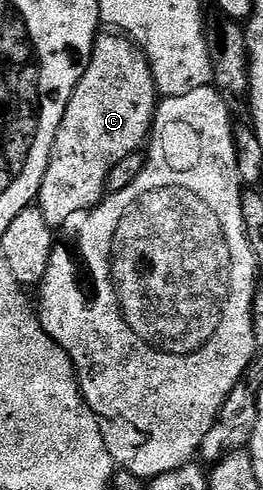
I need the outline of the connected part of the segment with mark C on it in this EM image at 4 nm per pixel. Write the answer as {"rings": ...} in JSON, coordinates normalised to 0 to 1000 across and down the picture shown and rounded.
{"rings":[[[452,65],[369,67],[335,137],[251,212],[236,253],[198,296],[175,359],[152,378],[144,418],[190,459],[228,465],[240,453],[266,451],[285,437],[316,439],[395,410],[403,363],[418,357],[418,347],[559,292],[563,276],[578,271],[578,241],[593,235],[597,214],[601,186],[593,165],[578,159],[578,141],[563,137],[563,127],[517,88]]]}

